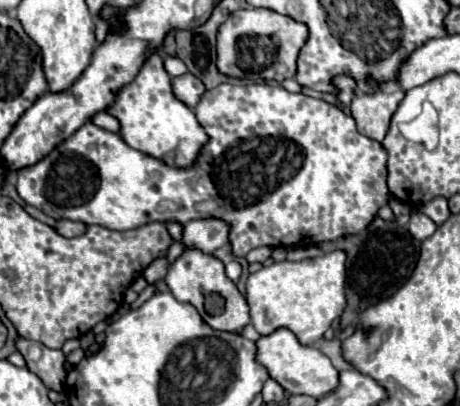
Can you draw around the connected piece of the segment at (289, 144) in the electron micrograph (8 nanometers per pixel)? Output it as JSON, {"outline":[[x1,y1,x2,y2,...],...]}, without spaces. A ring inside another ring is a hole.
{"outline":[[222,83,204,93,194,113,206,129,208,143,190,167,170,167,156,157,128,147,118,133,84,123,48,157,28,169,20,169,16,191,28,205,54,219,82,221,114,231,128,231,154,221,184,225,202,217,194,211,194,203,210,201,206,217,216,217,230,225,230,249,234,257,246,257,256,247,318,245,344,235,358,235,372,223,378,209,388,205,384,147,360,135,354,119,336,105,306,97,304,93,290,93,280,85],[162,199,176,201,184,209,160,213,156,207]]}

